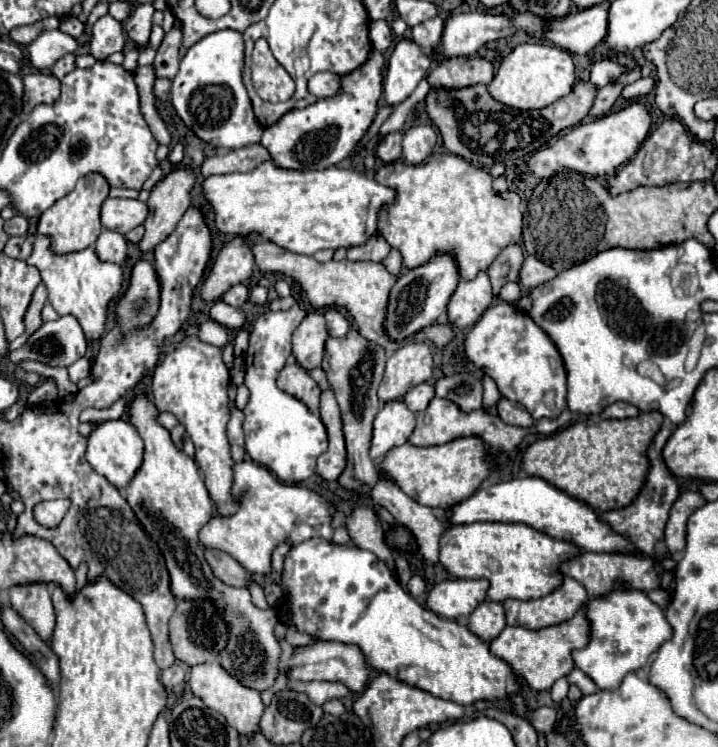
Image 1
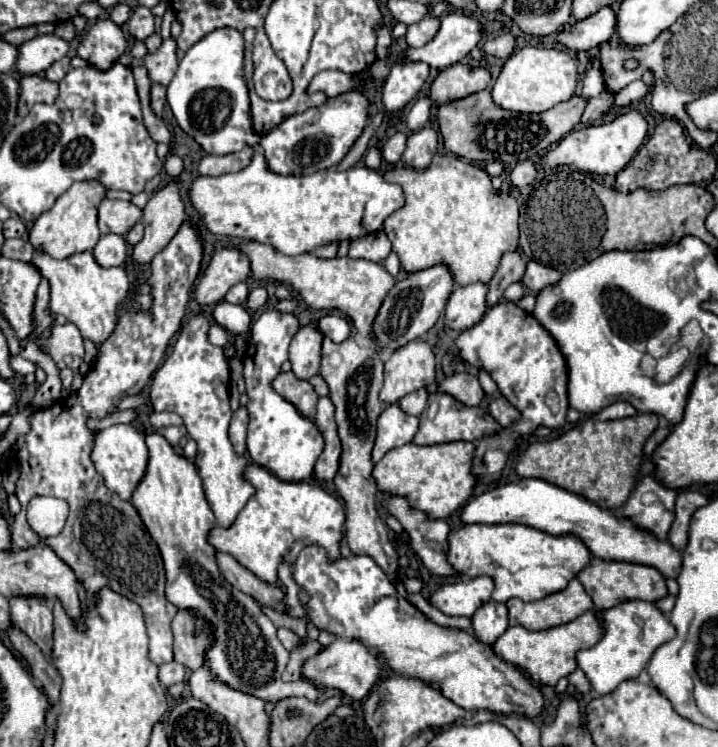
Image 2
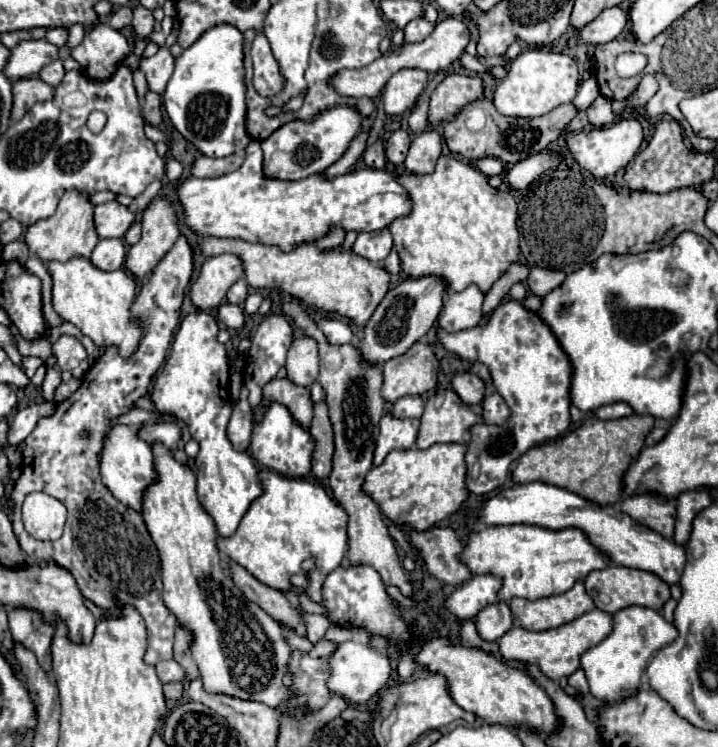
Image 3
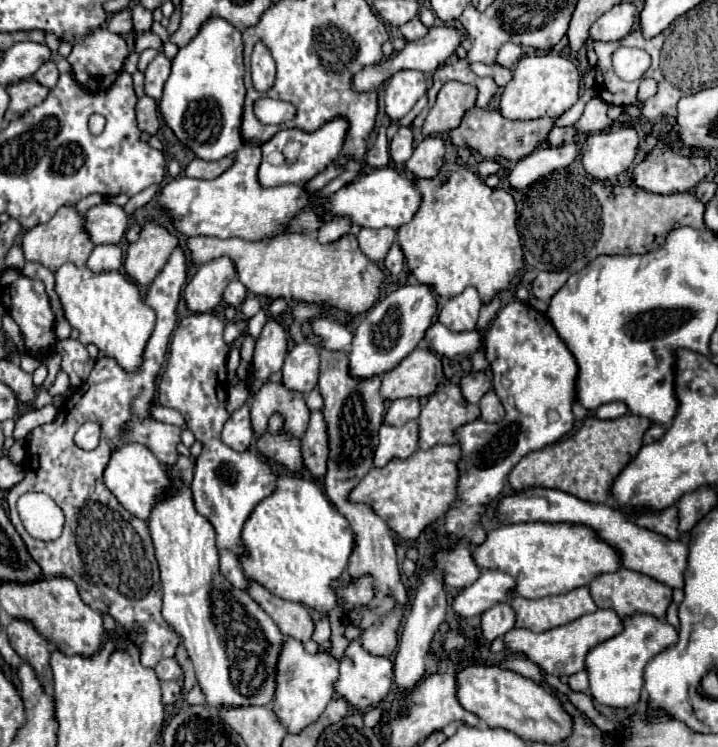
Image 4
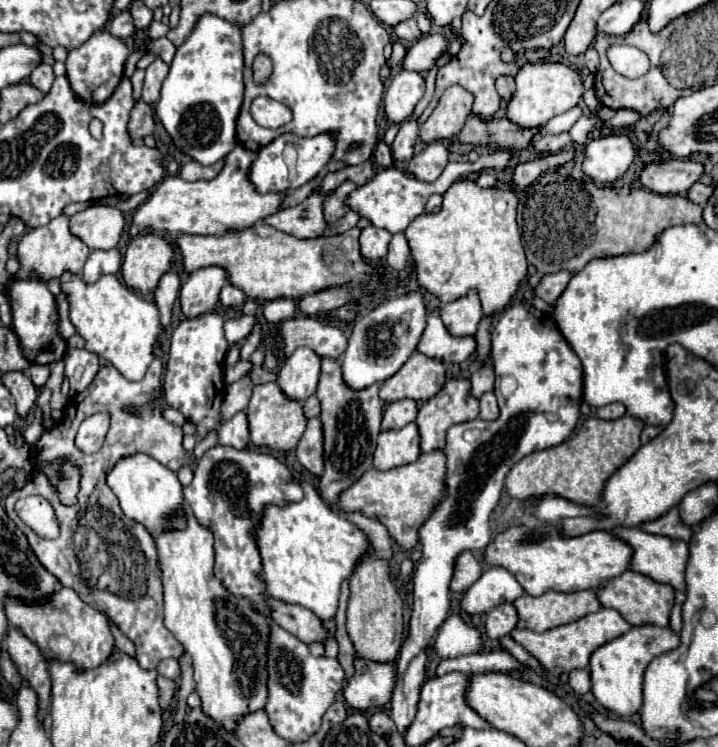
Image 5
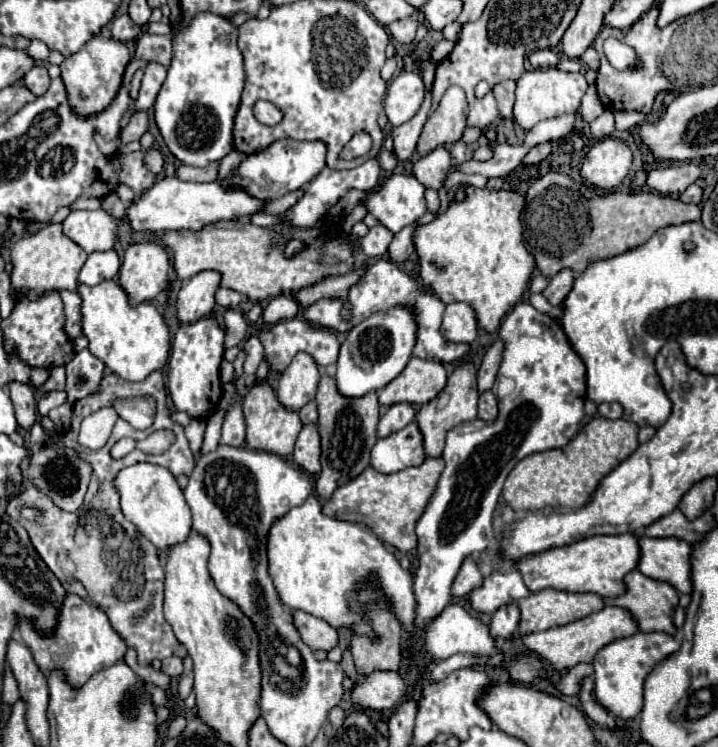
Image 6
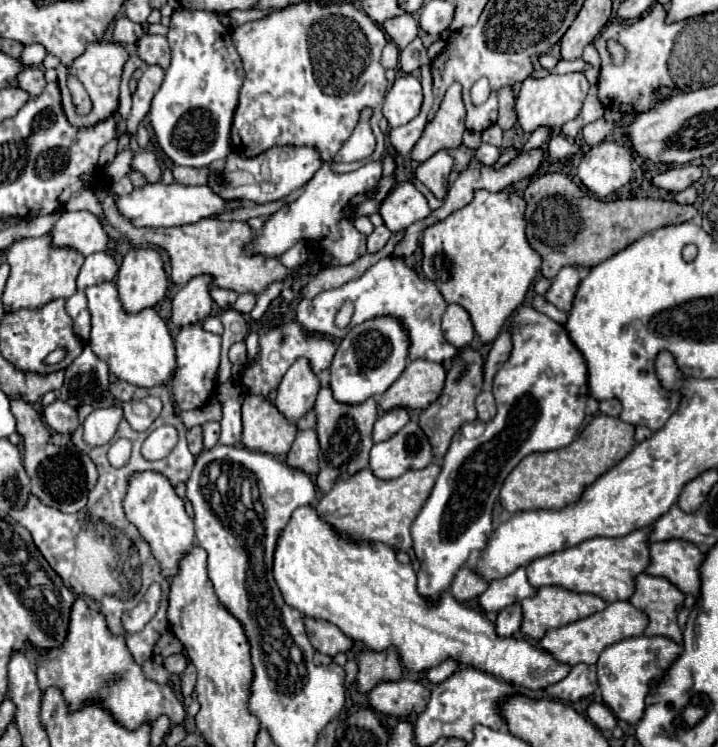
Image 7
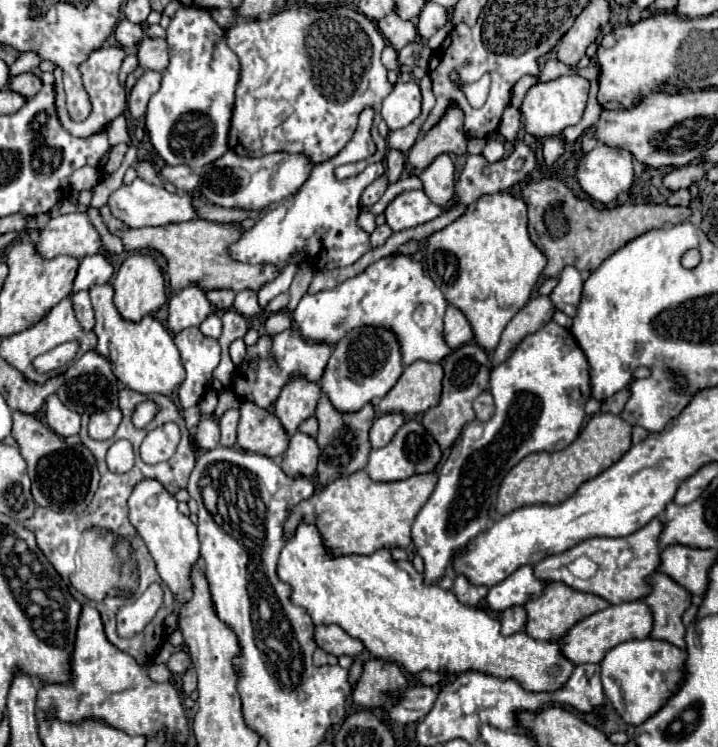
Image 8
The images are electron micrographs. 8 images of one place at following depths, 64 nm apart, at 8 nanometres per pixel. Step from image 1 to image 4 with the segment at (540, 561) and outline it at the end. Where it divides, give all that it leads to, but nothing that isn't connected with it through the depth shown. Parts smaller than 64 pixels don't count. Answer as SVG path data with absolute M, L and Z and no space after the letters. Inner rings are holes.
M508 524L488 532L484 544L476 546L474 560L480 568L502 570L516 580L514 596L542 598L550 594L564 594L580 586L588 586L594 578L616 572L620 568L620 554L614 546L604 542L594 528L578 524Z

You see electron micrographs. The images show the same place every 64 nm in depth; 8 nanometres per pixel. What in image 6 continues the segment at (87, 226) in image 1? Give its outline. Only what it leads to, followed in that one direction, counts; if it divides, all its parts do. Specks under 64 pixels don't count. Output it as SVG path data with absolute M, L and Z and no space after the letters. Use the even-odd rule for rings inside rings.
M52 224L34 236L26 234L22 238L18 238L10 250L10 260L14 266L12 274L10 274L12 298L18 300L24 290L26 290L28 300L38 300L46 292L62 292L62 290L76 292L78 274L80 274L86 258L88 258L88 254L78 244L72 244L72 240L68 240L62 234L60 224Z

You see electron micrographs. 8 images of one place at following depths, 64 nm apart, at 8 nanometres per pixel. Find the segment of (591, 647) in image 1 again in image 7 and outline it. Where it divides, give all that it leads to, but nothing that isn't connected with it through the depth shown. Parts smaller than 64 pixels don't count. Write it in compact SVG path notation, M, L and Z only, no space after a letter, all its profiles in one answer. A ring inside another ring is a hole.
M638 636L638 638L626 638L622 642L616 642L608 646L598 660L598 682L600 682L600 694L606 702L606 706L624 722L636 724L646 710L646 696L650 692L652 680L660 680L670 670L672 662L680 656L682 646L664 638L664 636Z

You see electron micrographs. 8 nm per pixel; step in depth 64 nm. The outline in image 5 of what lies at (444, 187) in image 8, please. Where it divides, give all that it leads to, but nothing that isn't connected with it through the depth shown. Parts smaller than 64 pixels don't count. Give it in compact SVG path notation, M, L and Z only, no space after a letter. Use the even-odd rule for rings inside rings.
M442 142L428 144L408 164L408 170L422 182L434 182L440 178L448 164L448 148Z

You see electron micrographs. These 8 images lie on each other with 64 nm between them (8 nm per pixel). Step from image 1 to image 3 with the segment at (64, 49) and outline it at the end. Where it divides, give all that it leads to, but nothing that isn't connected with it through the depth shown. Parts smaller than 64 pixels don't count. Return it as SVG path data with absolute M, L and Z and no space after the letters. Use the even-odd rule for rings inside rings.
M26 40L20 42L16 48L12 48L10 58L4 66L4 76L8 80L20 80L30 78L44 68L44 64L58 58L58 48L46 40Z

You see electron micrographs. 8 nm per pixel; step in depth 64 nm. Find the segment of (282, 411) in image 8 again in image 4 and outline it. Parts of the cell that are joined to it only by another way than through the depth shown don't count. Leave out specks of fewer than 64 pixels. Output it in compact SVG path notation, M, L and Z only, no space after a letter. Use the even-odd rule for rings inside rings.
M302 342L292 346L282 366L282 384L292 392L308 394L318 384L318 348Z

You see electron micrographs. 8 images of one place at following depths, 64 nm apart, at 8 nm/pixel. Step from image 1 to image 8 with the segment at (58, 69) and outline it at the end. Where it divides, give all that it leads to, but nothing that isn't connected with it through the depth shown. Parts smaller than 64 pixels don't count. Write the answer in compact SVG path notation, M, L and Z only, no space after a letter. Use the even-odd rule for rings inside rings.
M20 74L10 82L10 90L18 92L24 98L32 98L42 88L42 82L36 74Z

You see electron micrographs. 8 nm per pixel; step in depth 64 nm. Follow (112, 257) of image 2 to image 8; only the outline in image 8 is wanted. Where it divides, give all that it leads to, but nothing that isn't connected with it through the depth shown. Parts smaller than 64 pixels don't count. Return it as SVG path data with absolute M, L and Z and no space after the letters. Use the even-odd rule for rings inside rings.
M102 254L86 256L78 266L78 274L74 278L72 292L90 290L96 284L106 284L112 278L112 274L114 274L114 268Z

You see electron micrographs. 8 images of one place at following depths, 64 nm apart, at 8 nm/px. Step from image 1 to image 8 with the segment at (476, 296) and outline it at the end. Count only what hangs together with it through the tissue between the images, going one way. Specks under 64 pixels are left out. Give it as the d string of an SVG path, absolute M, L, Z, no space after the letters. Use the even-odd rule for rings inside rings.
M448 306L446 314L444 314L444 340L446 344L456 350L462 344L468 344L474 338L472 328L466 320L466 316L456 308L456 306Z

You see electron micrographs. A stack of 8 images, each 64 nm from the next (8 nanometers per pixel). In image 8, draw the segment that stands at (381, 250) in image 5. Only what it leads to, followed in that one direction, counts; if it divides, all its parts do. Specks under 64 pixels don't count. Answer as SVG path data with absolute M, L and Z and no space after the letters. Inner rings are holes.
M382 224L382 226L378 226L374 232L372 232L372 248L376 248L376 246L382 246L388 238L392 236L392 230L388 228L388 224Z

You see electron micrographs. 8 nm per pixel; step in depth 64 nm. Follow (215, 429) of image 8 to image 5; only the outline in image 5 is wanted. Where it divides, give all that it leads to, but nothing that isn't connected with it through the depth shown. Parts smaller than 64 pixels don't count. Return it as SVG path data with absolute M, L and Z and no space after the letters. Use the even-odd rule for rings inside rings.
M250 374L242 376L236 384L232 384L228 388L228 394L226 394L226 398L222 402L222 408L220 408L220 422L230 420L238 410L244 410L248 406L252 388L254 388L254 384L250 380ZM208 432L202 440L198 440L198 444L195 445L194 448L194 456L196 458L200 458L206 450L210 450L212 446L216 446L218 444L218 436L216 436L216 432Z

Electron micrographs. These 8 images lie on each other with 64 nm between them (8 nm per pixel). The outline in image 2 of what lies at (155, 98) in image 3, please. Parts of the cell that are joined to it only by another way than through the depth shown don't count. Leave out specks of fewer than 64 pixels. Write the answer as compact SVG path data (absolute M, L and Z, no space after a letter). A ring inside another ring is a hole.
M152 86L150 90L150 106L152 106L152 112L162 116L162 108L166 104L166 88L160 88L160 86Z

